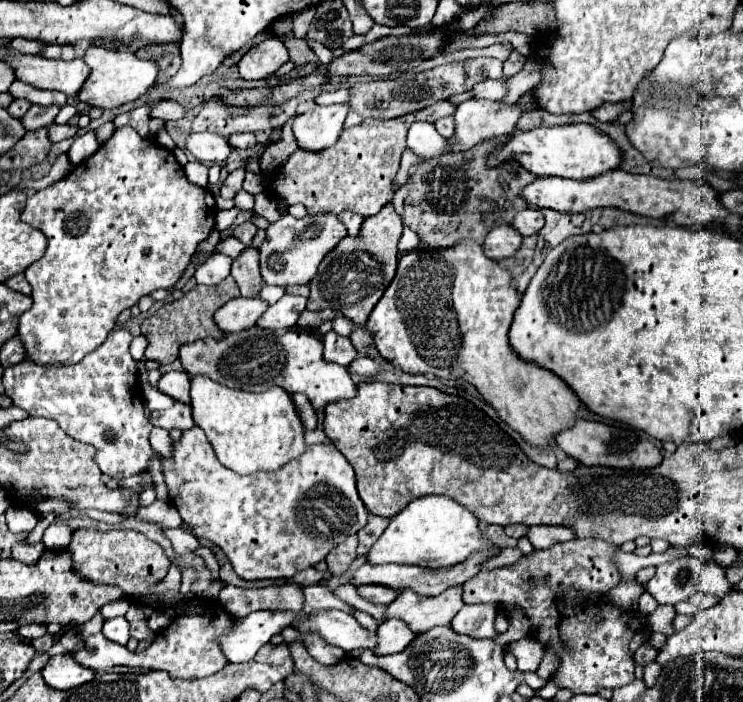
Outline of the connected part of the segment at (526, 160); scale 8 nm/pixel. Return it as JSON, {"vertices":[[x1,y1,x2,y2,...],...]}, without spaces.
{"vertices":[[567,124,567,126,551,126,551,128,535,128,535,130,515,130,515,134,505,142,505,146,489,156,489,164,497,164,509,158,517,158,529,172,537,176,561,176,573,180,589,180,597,174,605,174,609,170,617,170,623,152,613,142,613,138,591,124]]}

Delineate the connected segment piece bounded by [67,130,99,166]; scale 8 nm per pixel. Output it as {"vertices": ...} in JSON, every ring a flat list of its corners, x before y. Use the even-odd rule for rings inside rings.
{"vertices":[[89,130,89,132,85,132,83,136,77,136,77,138,75,138,75,142,71,144,71,148,69,148,67,154,69,154,71,162,77,166,77,164,81,164,85,158,89,158,97,148,99,148,99,146,97,146,97,140,95,140,95,132]]}

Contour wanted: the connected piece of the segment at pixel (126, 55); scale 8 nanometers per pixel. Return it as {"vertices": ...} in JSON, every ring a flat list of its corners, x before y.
{"vertices":[[89,46,83,60,91,68,89,82,85,82,79,100,87,102,89,106,101,106,101,108,117,108,125,102,133,102,141,98,157,80,159,66,151,60,139,60,135,54,125,50,107,50,103,46]]}

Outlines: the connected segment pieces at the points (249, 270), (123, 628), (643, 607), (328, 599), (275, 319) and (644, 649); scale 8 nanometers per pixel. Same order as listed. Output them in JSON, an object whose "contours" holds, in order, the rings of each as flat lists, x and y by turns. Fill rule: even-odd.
{"contours":[[[247,246,231,264,231,276,241,288,241,296,259,296,263,286,259,274,259,250]],[[123,616,105,620,103,632,107,634,109,640,113,640,113,642,117,642,117,644,127,644,127,640,131,638,131,634,129,634,129,622,127,622,127,618,123,618]],[[643,592,639,598,639,612,641,614,653,614,657,608,659,608,659,602,649,592]],[[315,584,315,586,303,586,303,594,305,594,305,606,303,610,309,612,309,610,327,610,327,608,335,608,335,610,345,610,345,612,351,612,353,608,343,604,333,592,329,592,327,588]],[[285,294,279,302,275,302,265,316,259,318,257,326,267,330,289,330,297,326,297,320,301,312,307,306,307,298,301,296,289,296]],[[649,643,642,644,634,655,634,660,637,660,641,666,645,666,647,662,651,662,651,660,655,660,657,657,658,650,654,649]]]}

